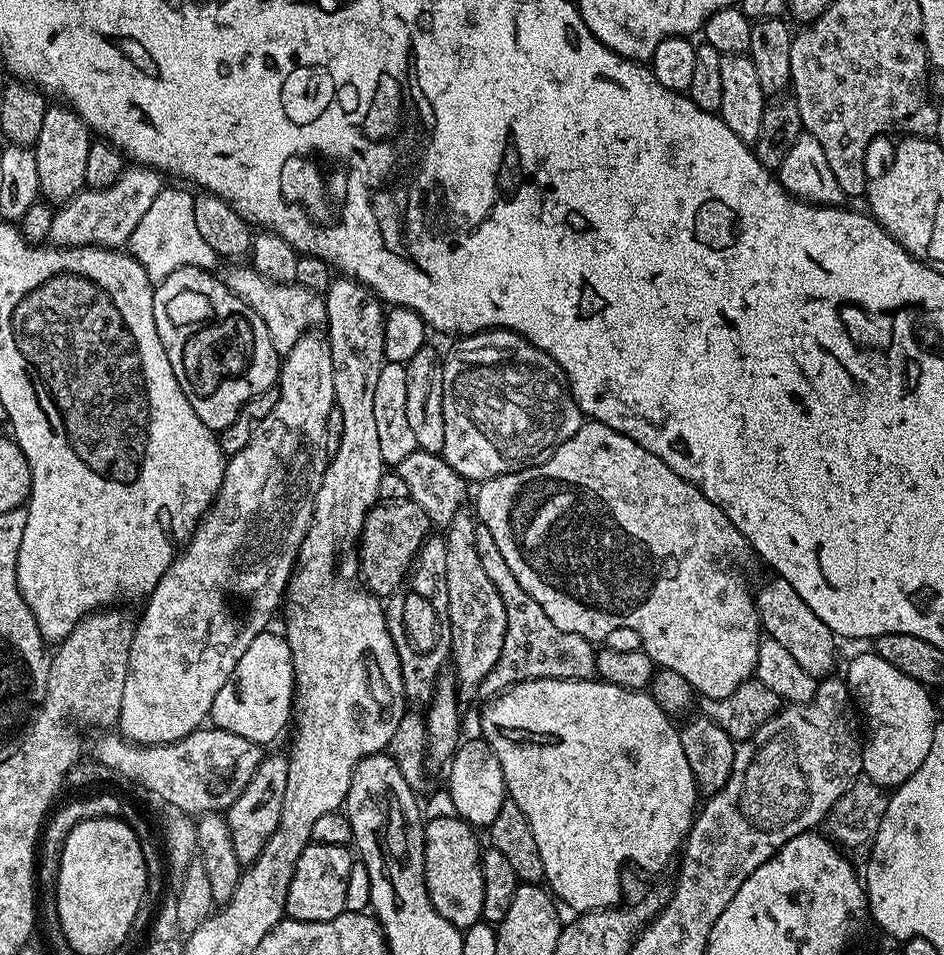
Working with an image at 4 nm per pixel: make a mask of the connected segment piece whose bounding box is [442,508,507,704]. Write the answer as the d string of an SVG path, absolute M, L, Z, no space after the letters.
M461 509L448 525L446 530L448 536L444 538L442 555L442 572L443 575L446 574L446 584L444 580L444 588L446 586L448 590L448 612L453 626L460 634L461 646L458 652L460 666L458 670L456 670L457 699L464 704L467 704L467 702L475 698L480 688L479 682L491 672L498 660L499 662L501 661L504 654L504 640L507 626L506 612L504 612L502 599L496 588L494 588L494 584L492 584L492 581L490 581L488 575L486 575L476 548L477 523L473 515L467 512L469 512L467 509Z

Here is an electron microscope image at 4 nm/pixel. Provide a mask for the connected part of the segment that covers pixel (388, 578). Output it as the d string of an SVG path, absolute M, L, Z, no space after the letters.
M410 498L377 503L368 512L358 545L358 560L362 567L362 580L363 576L365 580L363 583L377 594L385 594L391 588L398 587L403 580L405 583L417 563L421 548L429 539L428 528L432 527L433 522L426 509Z

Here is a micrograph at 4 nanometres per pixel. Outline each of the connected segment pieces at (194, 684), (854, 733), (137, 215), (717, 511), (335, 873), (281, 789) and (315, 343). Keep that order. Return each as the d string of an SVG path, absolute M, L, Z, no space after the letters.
M220 588L208 592L158 592L147 597L140 625L135 625L128 655L126 690L122 690L121 729L136 745L174 745L209 719L212 703L232 675L231 625L221 605Z
M821 679L811 703L781 707L775 716L763 721L760 729L745 741L749 747L749 758L742 768L742 786L736 796L736 808L748 808L754 824L766 828L766 844L770 844L776 852L798 834L813 829L823 816L827 817L838 798L842 798L844 791L861 775L864 767L862 728L856 725L858 708L847 683L836 679Z
M142 166L129 167L106 190L88 188L81 190L53 215L47 239L58 249L63 248L111 248L120 250L127 245L134 226L142 222L142 214L150 208L150 202L160 193L162 180L155 171Z
M584 422L573 436L561 439L552 451L547 453L546 458L532 467L485 480L479 488L476 510L474 509L479 523L489 528L495 545L501 551L510 572L518 580L519 586L534 598L534 602L538 602L538 606L542 606L542 610L546 610L546 618L550 618L550 622L554 622L558 630L566 630L570 634L600 642L606 634L610 634L610 630L618 626L630 626L630 630L640 635L641 649L656 666L674 674L682 674L682 678L686 678L686 682L690 682L690 686L695 688L701 697L709 700L726 698L734 694L738 685L753 679L762 643L760 609L754 599L754 592L752 594L744 585L743 578L724 565L727 556L743 554L744 546L746 547L745 536L714 500L708 498L697 484L682 479L676 469L668 465L667 460L650 454L645 448L638 446L638 442L614 431L610 426Z
M309 843L307 848L292 865L292 877L288 893L284 899L284 912L291 919L306 922L333 920L345 911L347 902L347 883L350 882L351 866L354 856L343 844Z
M265 755L261 759L254 778L250 778L246 790L242 790L240 797L226 809L229 839L232 840L234 854L241 865L249 866L255 863L262 854L268 839L280 826L287 781L288 760L285 757Z
M306 334L300 341L289 350L287 356L283 357L280 366L280 375L278 377L278 402L274 402L274 410L266 414L261 425L266 430L284 430L288 428L320 428L323 432L326 430L326 418L330 414L336 402L336 391L334 390L334 378L332 377L332 354L329 347L321 340L315 340L315 335Z

